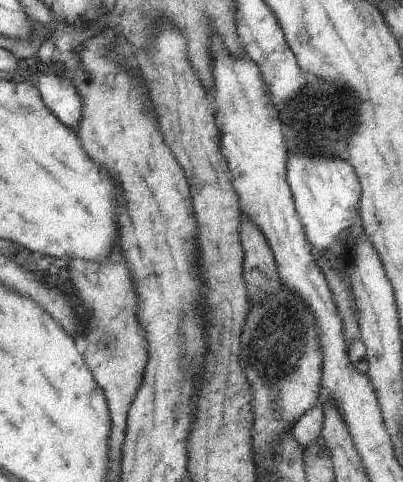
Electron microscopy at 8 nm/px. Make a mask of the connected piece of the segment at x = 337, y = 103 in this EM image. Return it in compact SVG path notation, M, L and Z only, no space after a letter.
M311 73L305 75L305 85L293 97L293 101L285 101L281 111L283 137L287 153L311 157L329 157L347 161L347 141L355 133L357 121L357 95L351 95L349 87L339 87L325 79L319 79Z

